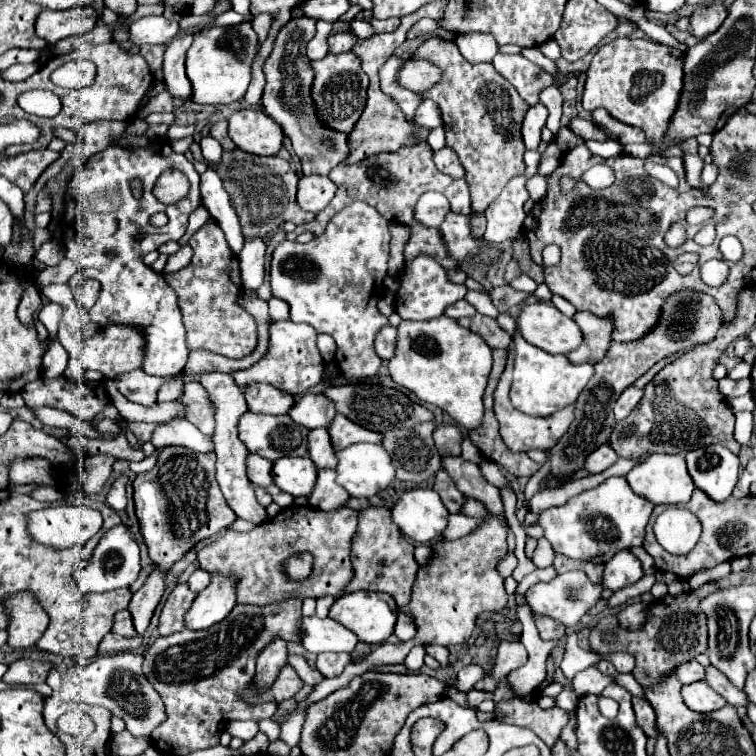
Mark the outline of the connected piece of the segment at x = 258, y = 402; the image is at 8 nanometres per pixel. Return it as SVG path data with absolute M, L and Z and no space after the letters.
M255 383L247 387L245 399L249 411L253 413L269 413L269 415L287 415L289 409L295 405L295 397L265 383Z

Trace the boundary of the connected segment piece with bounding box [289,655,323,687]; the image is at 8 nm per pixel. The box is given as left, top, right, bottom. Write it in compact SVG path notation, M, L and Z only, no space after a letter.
M291 655L289 657L289 665L299 673L299 677L303 679L303 683L307 683L307 685L311 685L311 687L315 687L317 683L321 683L323 681L323 675L315 669L315 667L311 667L303 657L299 657L299 655Z

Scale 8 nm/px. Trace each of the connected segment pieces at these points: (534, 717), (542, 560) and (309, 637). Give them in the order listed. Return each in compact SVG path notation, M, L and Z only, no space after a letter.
M517 697L499 701L495 705L493 715L495 715L497 721L531 729L549 747L553 747L561 729L569 723L569 713L563 709L556 706L550 709L542 709L536 701L529 702L525 699L517 699Z
M545 538L537 541L536 550L533 553L532 561L538 569L549 567L553 564L555 553L551 544Z
M311 617L311 619L303 619L303 645L309 653L353 653L359 639L353 635L353 631L345 629L343 625L339 625L333 619L319 619L319 617Z

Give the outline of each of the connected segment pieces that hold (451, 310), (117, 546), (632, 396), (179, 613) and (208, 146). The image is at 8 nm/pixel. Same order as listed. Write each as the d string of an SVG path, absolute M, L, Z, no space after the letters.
M465 299L457 301L455 305L447 307L447 311L445 311L445 315L447 315L447 317L451 317L451 319L459 319L459 317L473 317L475 313L477 313L477 311L475 311L475 307L473 307L473 305L469 305Z
M117 525L101 537L93 551L93 561L83 569L83 579L77 579L77 585L79 581L97 579L97 587L103 587L105 591L131 587L139 571L139 545L131 539L125 525Z
M635 385L627 387L627 389L621 393L621 397L617 399L615 419L617 419L617 421L623 421L623 419L635 409L635 405L641 401L641 397L643 397L643 389L637 389Z
M187 583L178 584L171 592L167 603L163 605L163 615L159 619L159 633L165 635L173 635L181 629L185 629L185 613L189 611L191 603L193 603L196 593L187 588Z
M205 135L199 143L201 143L201 149L203 149L203 157L209 159L209 163L217 163L219 157L221 157L221 153L223 153L221 145L211 135Z

